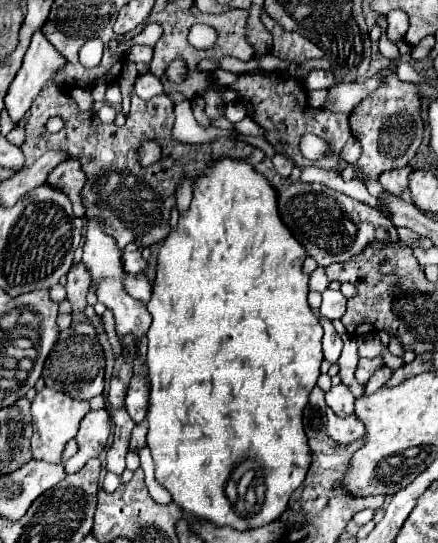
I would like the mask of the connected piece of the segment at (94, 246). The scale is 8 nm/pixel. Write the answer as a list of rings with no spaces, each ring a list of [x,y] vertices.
[[[89,222],[87,228],[87,240],[83,244],[83,262],[85,266],[91,270],[93,282],[97,284],[97,300],[103,302],[113,314],[115,314],[115,330],[117,336],[123,340],[125,336],[133,336],[135,346],[139,346],[141,338],[147,334],[149,326],[151,326],[151,314],[147,312],[145,304],[127,296],[127,292],[123,290],[123,264],[121,264],[121,250],[115,246],[113,238],[109,234],[105,234],[103,226],[99,222]]]

